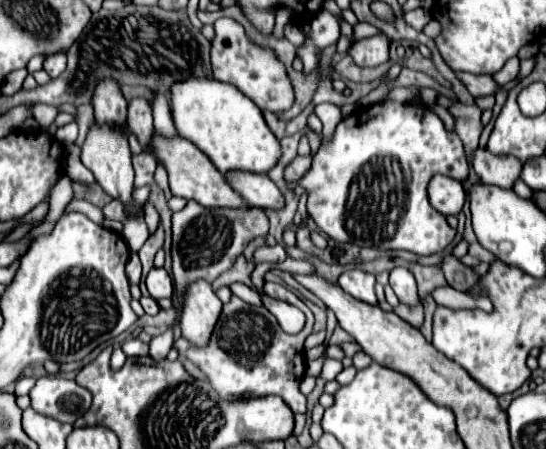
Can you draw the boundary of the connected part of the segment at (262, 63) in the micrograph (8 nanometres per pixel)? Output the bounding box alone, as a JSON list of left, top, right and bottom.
[210,17,294,115]

